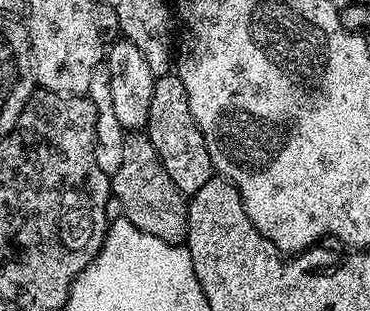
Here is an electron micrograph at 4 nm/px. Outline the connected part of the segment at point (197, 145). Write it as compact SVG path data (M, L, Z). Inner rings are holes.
M178 73L158 75L153 84L153 100L149 100L149 116L145 127L147 139L153 144L165 172L169 172L169 180L184 196L197 192L213 176L213 167L209 148L205 144L205 136L201 136L201 128L193 120L193 112L189 108L189 100L185 92L185 84L181 84Z

